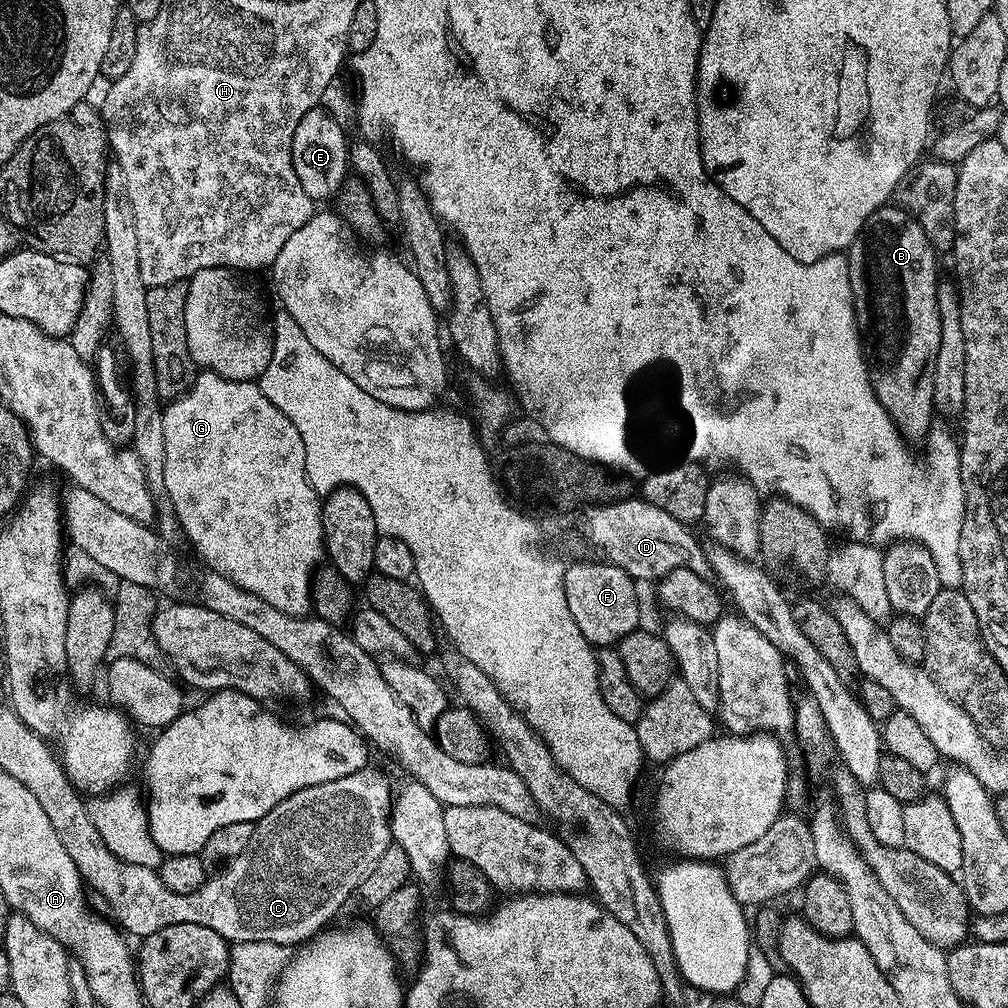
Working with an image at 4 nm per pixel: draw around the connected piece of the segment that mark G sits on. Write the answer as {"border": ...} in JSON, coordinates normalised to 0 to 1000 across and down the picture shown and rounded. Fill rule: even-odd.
{"border":[[[199,368],[194,378],[188,383],[186,389],[182,389],[177,396],[170,398],[163,405],[161,415],[161,431],[165,433],[165,460],[163,462],[163,488],[166,499],[171,501],[171,507],[175,510],[175,518],[178,527],[187,531],[188,539],[194,543],[194,548],[206,559],[205,563],[211,567],[228,573],[240,585],[248,585],[248,589],[256,589],[272,601],[272,605],[280,605],[280,609],[289,611],[307,610],[310,602],[310,572],[314,563],[322,555],[321,547],[321,523],[317,513],[319,503],[318,493],[308,482],[304,470],[304,442],[300,442],[300,431],[264,391],[260,391],[257,380],[248,377],[229,377],[220,375],[211,369]]]}

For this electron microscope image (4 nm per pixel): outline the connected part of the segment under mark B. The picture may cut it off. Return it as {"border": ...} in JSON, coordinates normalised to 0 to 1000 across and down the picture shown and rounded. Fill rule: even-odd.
{"border":[[[878,204],[867,208],[849,233],[849,239],[839,247],[845,303],[849,309],[849,326],[853,329],[855,344],[860,353],[861,374],[871,399],[883,411],[889,426],[898,438],[916,438],[927,424],[927,359],[931,355],[931,338],[935,323],[929,295],[930,247],[919,236],[915,224],[900,206]]]}

